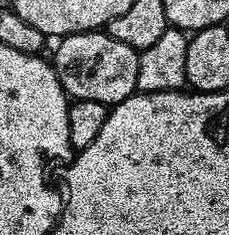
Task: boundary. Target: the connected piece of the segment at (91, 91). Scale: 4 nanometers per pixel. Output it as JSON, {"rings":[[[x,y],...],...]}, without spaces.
{"rings":[[[107,30],[83,31],[77,35],[66,35],[54,47],[54,66],[60,84],[72,99],[102,101],[115,105],[126,97],[137,94],[138,61],[140,52],[130,45],[122,45]]]}

